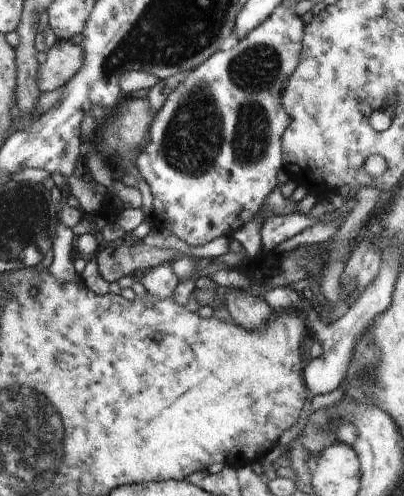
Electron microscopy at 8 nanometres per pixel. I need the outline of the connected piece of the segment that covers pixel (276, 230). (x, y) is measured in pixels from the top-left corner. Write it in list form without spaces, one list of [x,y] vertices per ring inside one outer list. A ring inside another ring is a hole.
[[[291,213],[288,216],[270,216],[263,223],[260,235],[262,236],[262,250],[264,252],[273,251],[278,244],[284,240],[294,237],[302,231],[323,223],[326,219],[332,219],[332,216],[321,216],[312,218]]]

